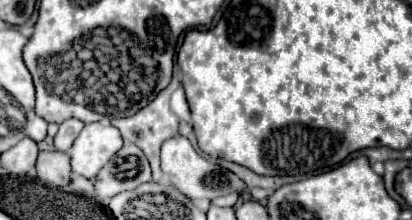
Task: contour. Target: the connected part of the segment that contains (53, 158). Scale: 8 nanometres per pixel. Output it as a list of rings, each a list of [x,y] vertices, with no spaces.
[[[42,151],[36,161],[38,179],[46,185],[60,187],[70,183],[70,159],[66,153]]]

